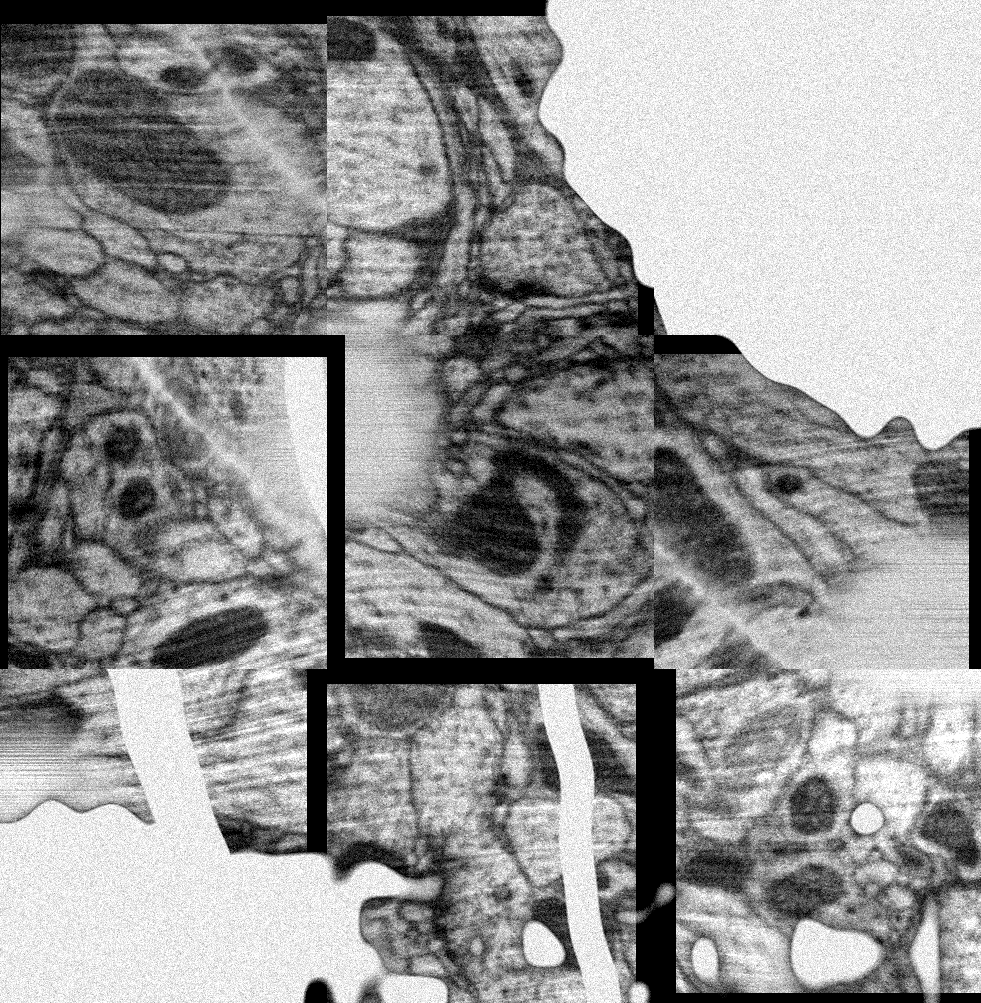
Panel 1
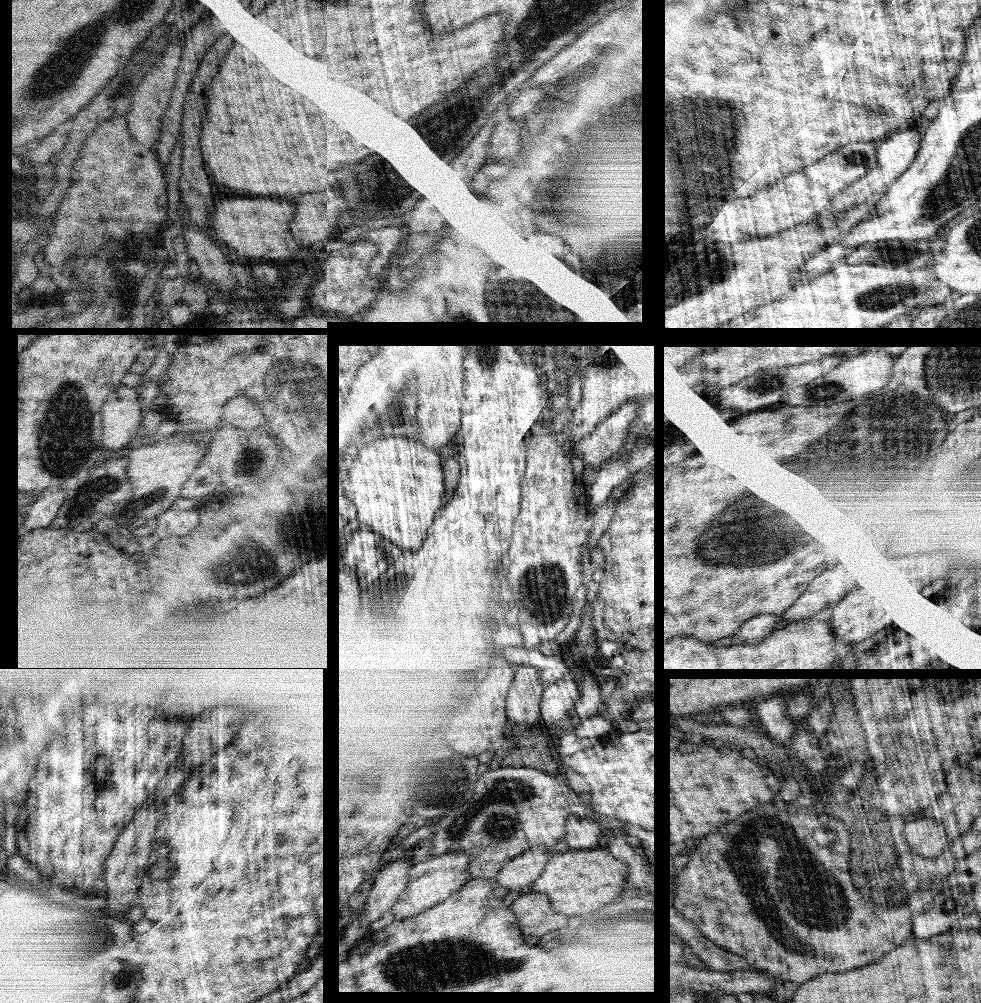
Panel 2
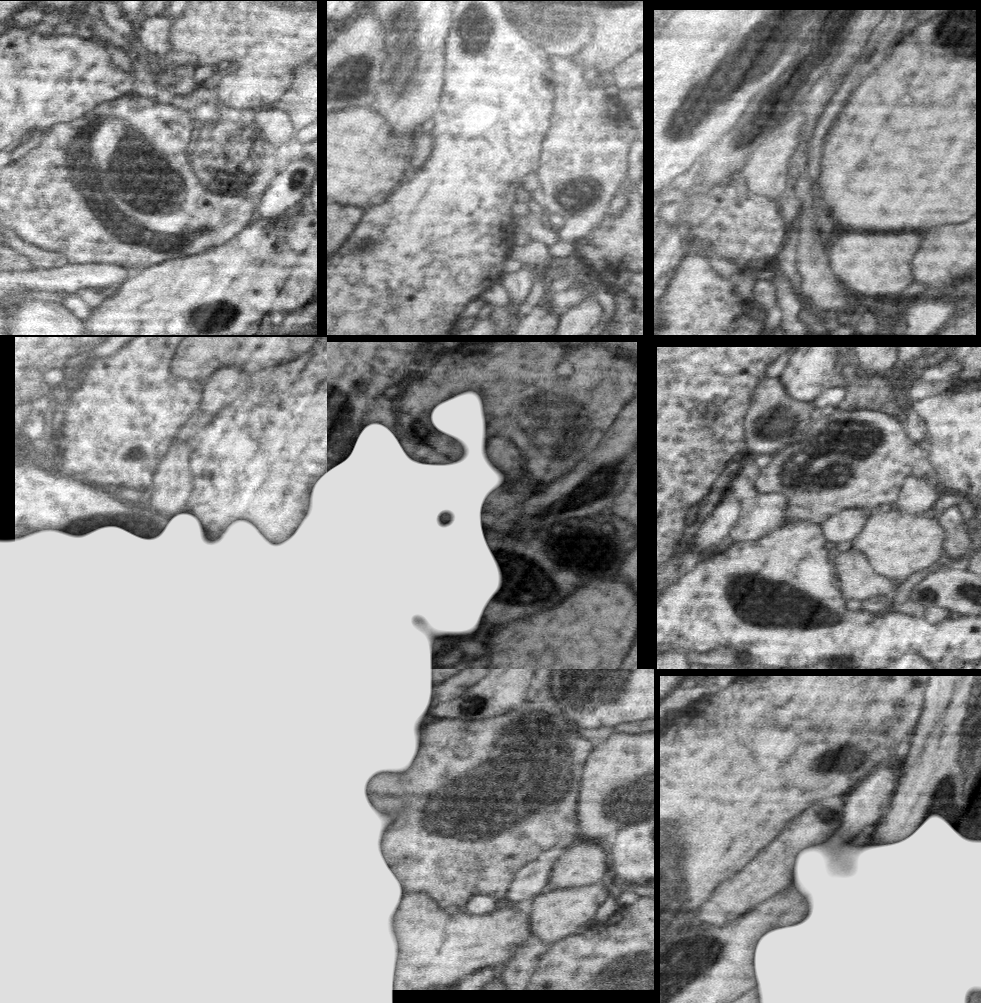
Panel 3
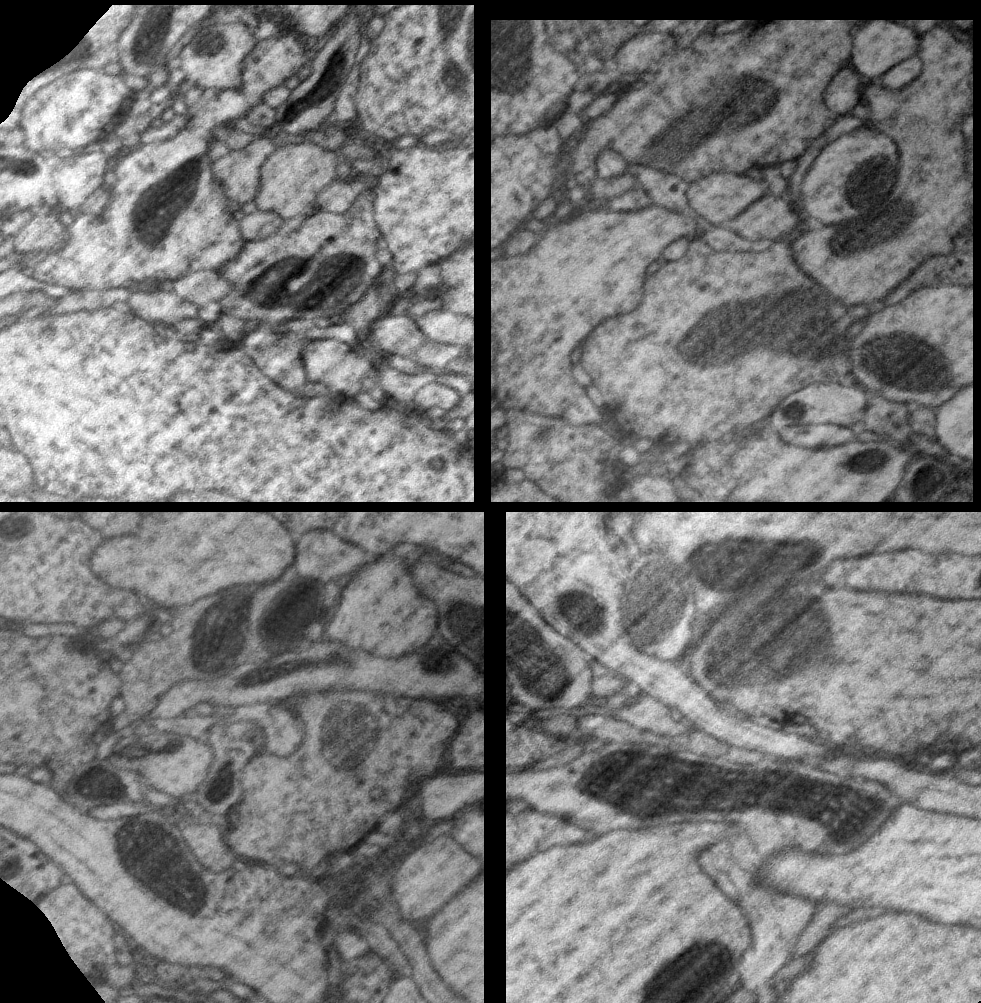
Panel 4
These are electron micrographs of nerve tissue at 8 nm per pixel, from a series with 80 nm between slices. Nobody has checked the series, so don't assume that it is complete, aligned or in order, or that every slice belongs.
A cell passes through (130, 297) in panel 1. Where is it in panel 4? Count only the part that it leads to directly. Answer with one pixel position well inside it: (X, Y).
(537, 308)

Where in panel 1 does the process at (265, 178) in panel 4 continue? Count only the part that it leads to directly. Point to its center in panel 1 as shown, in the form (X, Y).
(44, 609)

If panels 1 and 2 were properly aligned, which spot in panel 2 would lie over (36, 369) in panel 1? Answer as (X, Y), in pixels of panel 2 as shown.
(586, 734)

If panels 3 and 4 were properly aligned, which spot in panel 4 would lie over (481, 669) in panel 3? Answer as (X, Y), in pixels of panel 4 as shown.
(826, 435)

